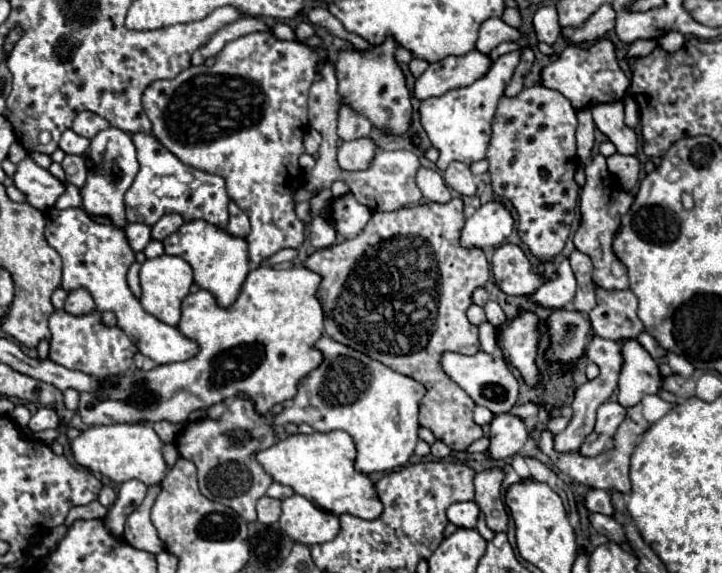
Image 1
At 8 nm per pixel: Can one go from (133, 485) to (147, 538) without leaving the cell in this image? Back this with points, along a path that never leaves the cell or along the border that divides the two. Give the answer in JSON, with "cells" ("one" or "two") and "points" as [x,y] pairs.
{"cells":"two","points":[[124,538],[125,521],[127,520],[127,517],[144,501],[144,498],[146,497],[148,491],[148,486]]}

